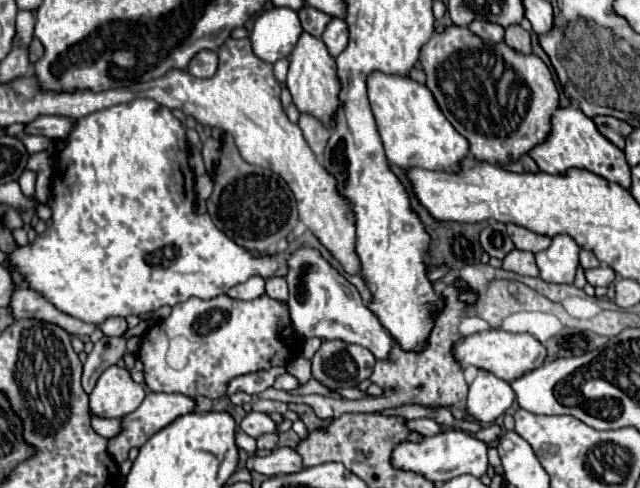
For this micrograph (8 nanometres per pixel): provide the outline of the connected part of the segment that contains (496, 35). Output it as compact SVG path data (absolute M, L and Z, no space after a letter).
M473 20L467 28L487 42L501 42L503 40L503 28L499 24L493 24L487 20Z

